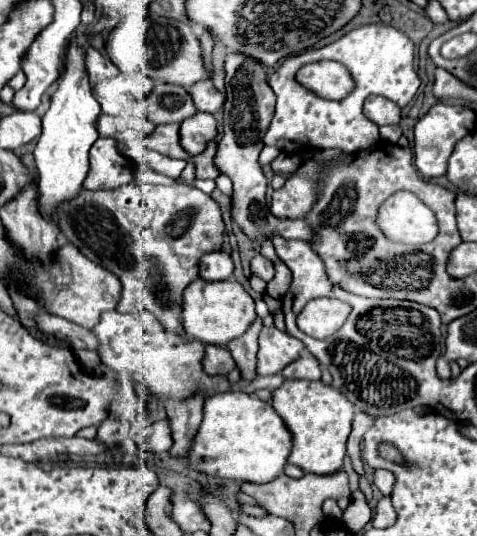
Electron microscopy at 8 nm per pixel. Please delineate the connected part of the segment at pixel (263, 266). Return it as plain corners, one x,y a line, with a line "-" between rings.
259,253
257,257
253,257
253,261
251,261
251,271
253,271
255,275
259,275
265,283
267,283
269,279
273,279
273,265
269,265
269,259
263,257
261,253

